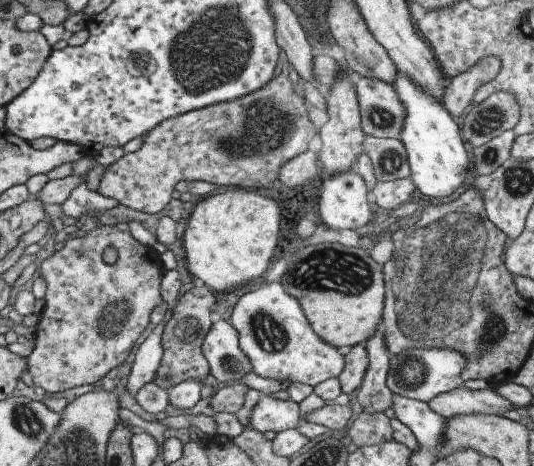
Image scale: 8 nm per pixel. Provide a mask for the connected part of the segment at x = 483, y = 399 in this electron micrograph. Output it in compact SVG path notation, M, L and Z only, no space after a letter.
M463 385L451 389L427 401L429 408L443 417L477 413L482 415L501 415L515 410L513 405L494 390L469 390Z

